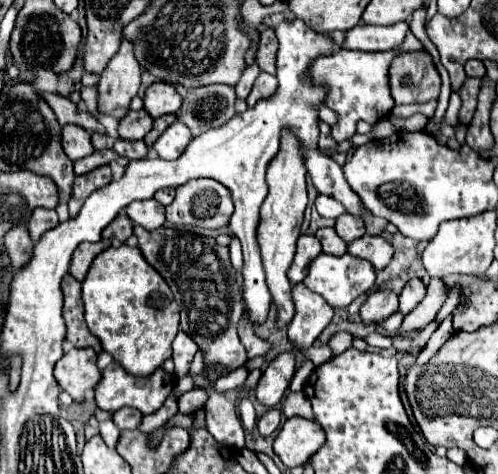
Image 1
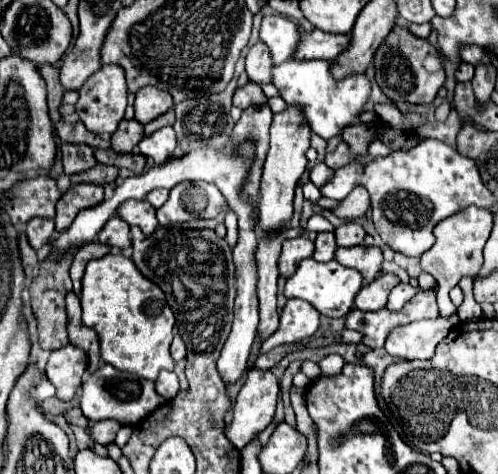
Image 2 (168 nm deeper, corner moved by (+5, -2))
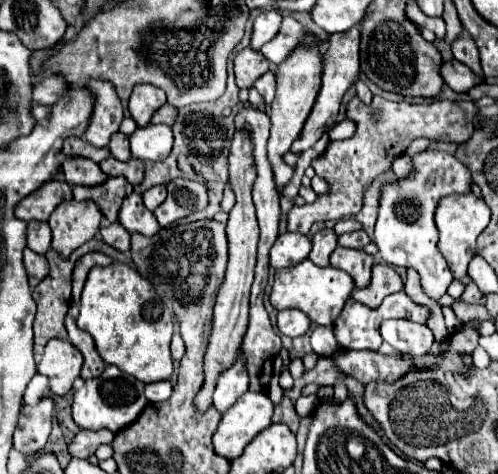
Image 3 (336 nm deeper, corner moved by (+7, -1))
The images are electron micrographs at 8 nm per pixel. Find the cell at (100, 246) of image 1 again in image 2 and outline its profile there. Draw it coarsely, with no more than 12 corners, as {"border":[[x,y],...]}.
{"border":[[86,243],[74,255],[70,277],[80,293],[86,263],[110,253],[108,245]]}

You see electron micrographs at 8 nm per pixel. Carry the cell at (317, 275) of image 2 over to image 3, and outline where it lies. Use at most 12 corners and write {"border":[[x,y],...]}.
{"border":[[310,260],[276,270],[270,302],[332,326],[352,276]]}

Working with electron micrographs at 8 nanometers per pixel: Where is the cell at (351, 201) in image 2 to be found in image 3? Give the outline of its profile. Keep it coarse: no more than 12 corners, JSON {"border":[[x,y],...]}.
{"border":[[474,102],[348,104],[358,130],[312,162],[332,194],[288,230],[356,216],[364,188],[414,138],[466,142]]}

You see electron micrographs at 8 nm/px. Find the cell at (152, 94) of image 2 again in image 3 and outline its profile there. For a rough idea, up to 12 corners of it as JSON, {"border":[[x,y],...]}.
{"border":[[136,84],[128,110],[138,126],[166,104],[164,90]]}

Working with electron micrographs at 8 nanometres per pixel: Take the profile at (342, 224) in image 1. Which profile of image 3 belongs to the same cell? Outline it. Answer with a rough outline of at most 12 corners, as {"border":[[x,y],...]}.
{"border":[[364,230],[338,236],[344,248],[364,248],[370,242]]}

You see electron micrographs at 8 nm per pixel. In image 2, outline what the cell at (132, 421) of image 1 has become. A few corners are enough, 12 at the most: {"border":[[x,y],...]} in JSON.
{"border":[[116,421],[90,425],[90,439],[100,445],[114,441],[120,425]]}

